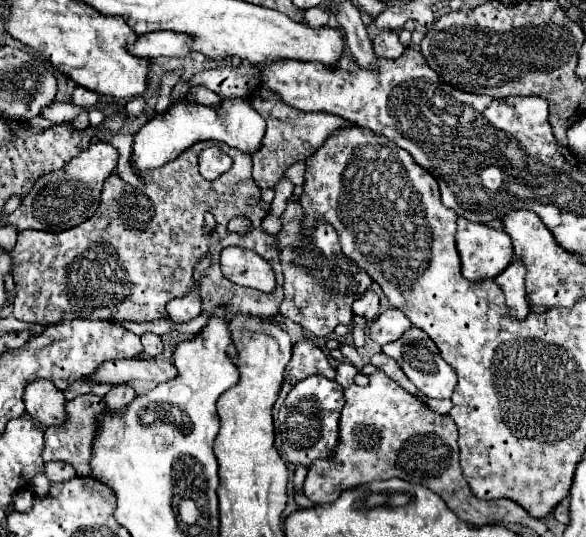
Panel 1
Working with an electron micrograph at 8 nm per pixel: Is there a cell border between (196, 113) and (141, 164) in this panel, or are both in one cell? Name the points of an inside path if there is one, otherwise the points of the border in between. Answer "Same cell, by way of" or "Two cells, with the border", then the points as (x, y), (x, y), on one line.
Same cell, by way of (168, 143)

